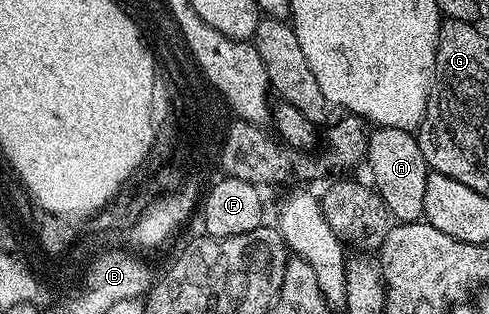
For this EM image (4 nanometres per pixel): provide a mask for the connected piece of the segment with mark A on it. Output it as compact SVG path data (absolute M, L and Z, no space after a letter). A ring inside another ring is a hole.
M375 126L366 137L364 163L370 166L370 175L374 178L372 186L386 203L387 212L399 223L419 222L423 218L428 168L415 136L404 129Z

